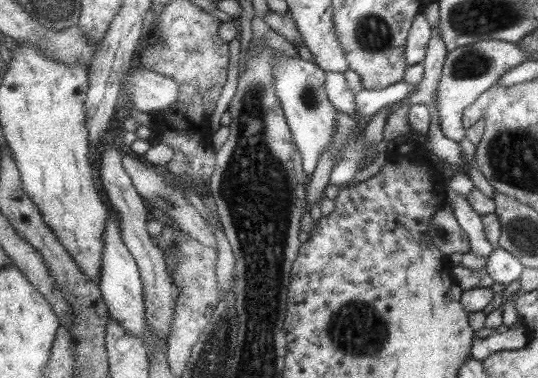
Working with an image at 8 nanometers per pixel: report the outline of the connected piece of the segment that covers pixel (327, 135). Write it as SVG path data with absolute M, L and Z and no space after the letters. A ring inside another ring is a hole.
M282 53L276 55L272 75L275 76L275 90L279 98L283 114L286 116L287 126L290 128L292 138L303 154L303 172L311 174L316 168L316 161L320 153L327 150L335 136L336 121L339 113L336 108L328 102L324 88L325 71L320 70L316 63L304 61L297 57L286 57Z

